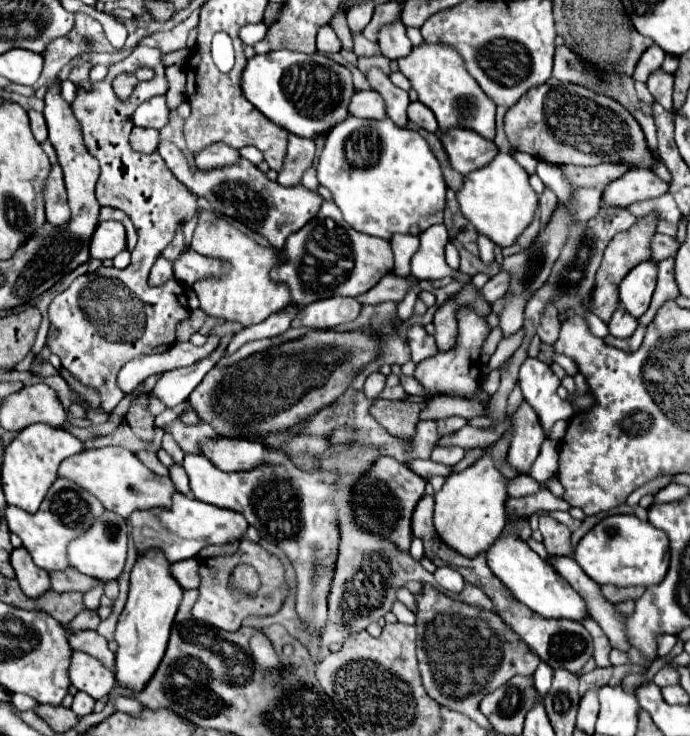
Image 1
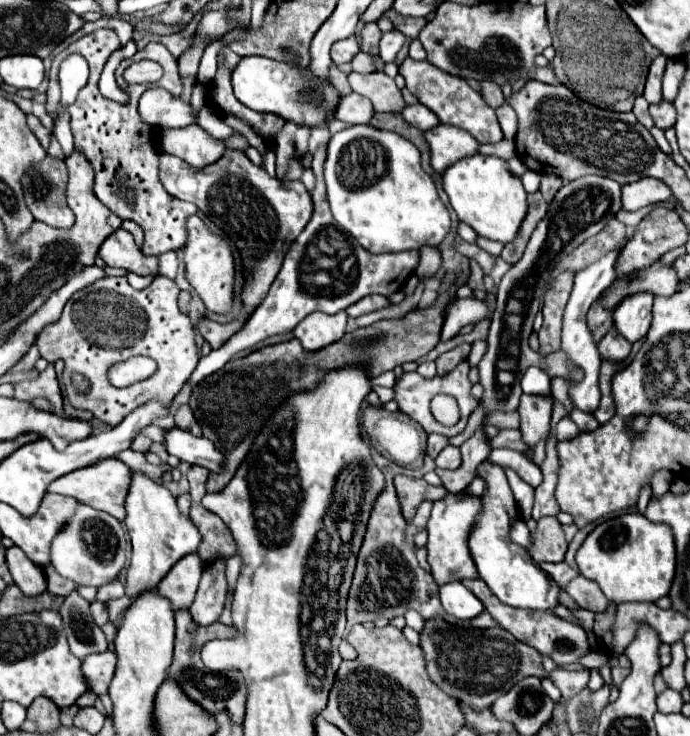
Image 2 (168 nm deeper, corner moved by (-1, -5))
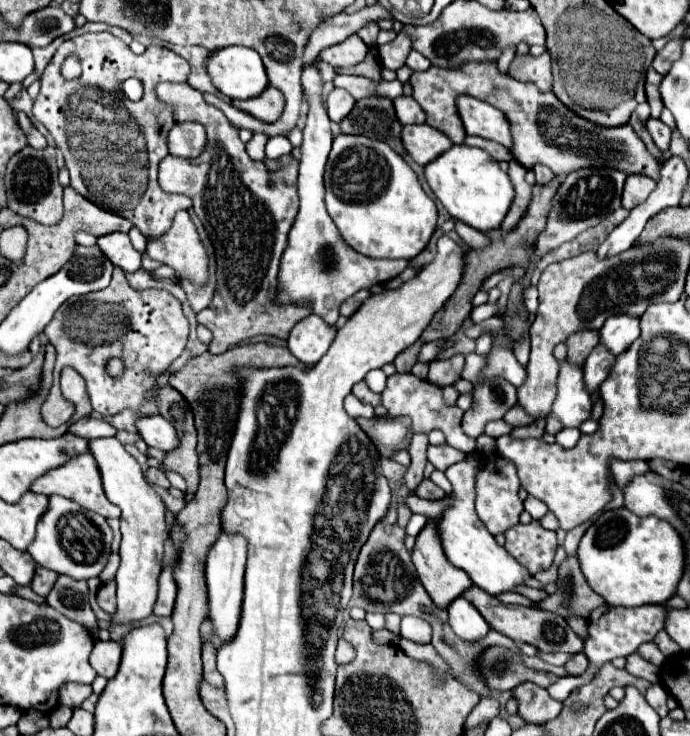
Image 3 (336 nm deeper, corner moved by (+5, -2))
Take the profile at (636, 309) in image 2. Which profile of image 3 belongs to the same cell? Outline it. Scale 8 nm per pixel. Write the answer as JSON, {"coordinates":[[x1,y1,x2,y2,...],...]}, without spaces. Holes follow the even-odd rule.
{"coordinates":[[614,316,600,328,600,340,612,354,624,352,640,336,640,318,636,316]]}

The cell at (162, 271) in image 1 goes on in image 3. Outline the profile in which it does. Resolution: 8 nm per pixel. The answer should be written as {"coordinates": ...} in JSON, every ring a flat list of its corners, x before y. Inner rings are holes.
{"coordinates":[[114,232,100,236,98,246,104,252,104,256,108,256,108,260,112,260,112,264,122,268,124,272,136,272,140,268,142,254,132,248,128,234]]}

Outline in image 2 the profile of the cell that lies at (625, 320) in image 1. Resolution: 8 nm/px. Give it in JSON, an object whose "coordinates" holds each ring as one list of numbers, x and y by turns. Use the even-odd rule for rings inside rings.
{"coordinates":[[610,329,606,333,606,337,598,343,600,357,604,361,614,361,614,363,622,363,630,355,630,349,632,349,632,345,626,343,626,339,622,339,618,335,618,331,614,331,614,329]]}

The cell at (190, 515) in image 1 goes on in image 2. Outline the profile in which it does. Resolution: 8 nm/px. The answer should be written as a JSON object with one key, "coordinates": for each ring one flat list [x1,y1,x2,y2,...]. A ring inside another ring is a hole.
{"coordinates":[[132,469,132,481,126,495,126,529,132,541,132,559,126,571,126,595,136,599,144,591,154,591,160,579,174,567,178,559,198,549,202,535,176,507,174,495,140,471]]}

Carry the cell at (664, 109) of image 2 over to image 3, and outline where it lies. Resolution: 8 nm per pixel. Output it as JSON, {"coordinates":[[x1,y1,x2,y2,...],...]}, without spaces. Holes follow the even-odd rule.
{"coordinates":[[650,118,648,124,646,124,650,136,654,138,654,144,660,148,660,150,668,150,668,144,670,144,670,128,660,120,660,118]]}

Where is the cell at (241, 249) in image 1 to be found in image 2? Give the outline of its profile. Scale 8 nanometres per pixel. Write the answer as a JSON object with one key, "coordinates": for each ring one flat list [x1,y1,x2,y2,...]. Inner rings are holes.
{"coordinates":[[192,215,186,221,188,239,184,243,184,263,186,279,196,289,206,309,216,313,226,313,232,309,232,289,234,289,234,257,224,237,210,233,198,215]]}

